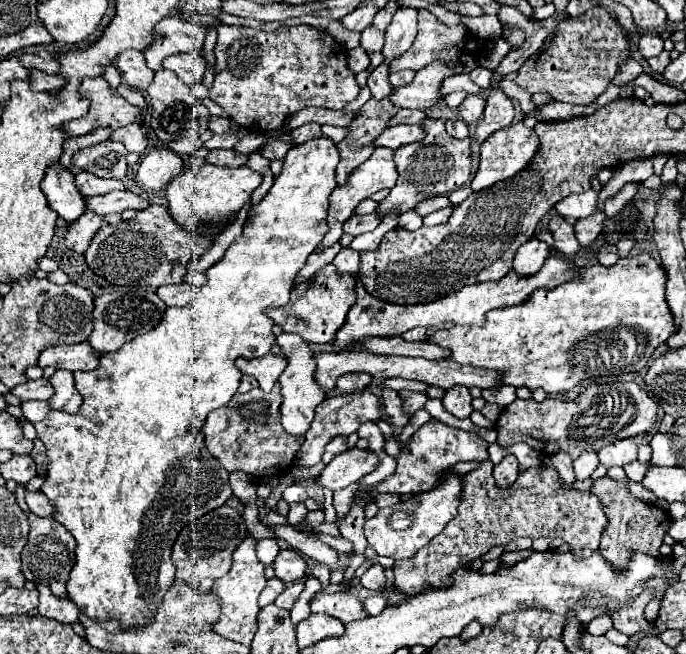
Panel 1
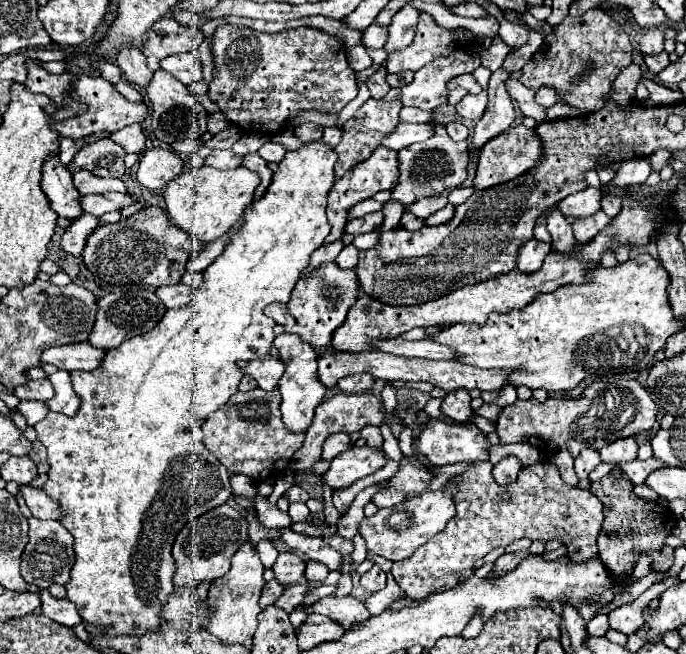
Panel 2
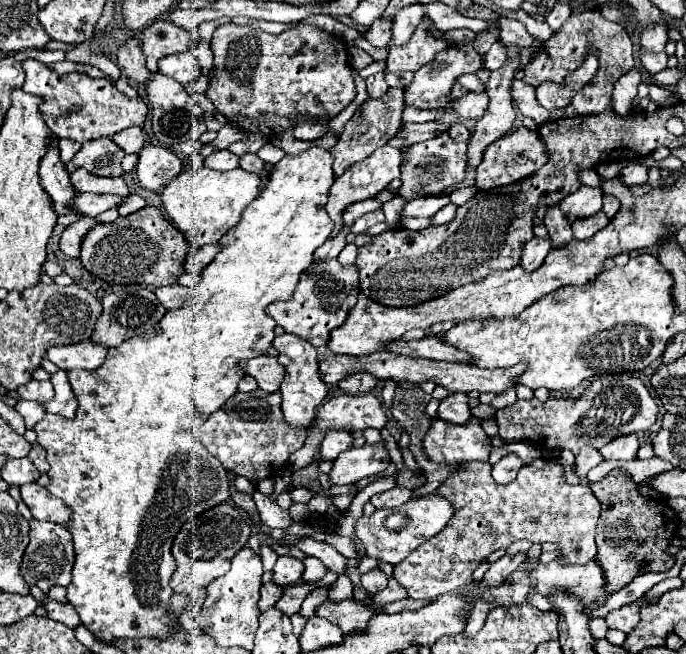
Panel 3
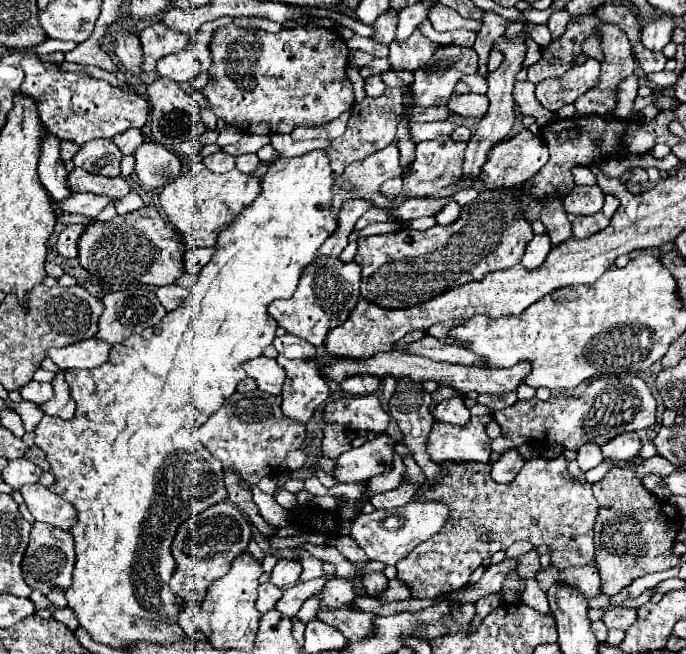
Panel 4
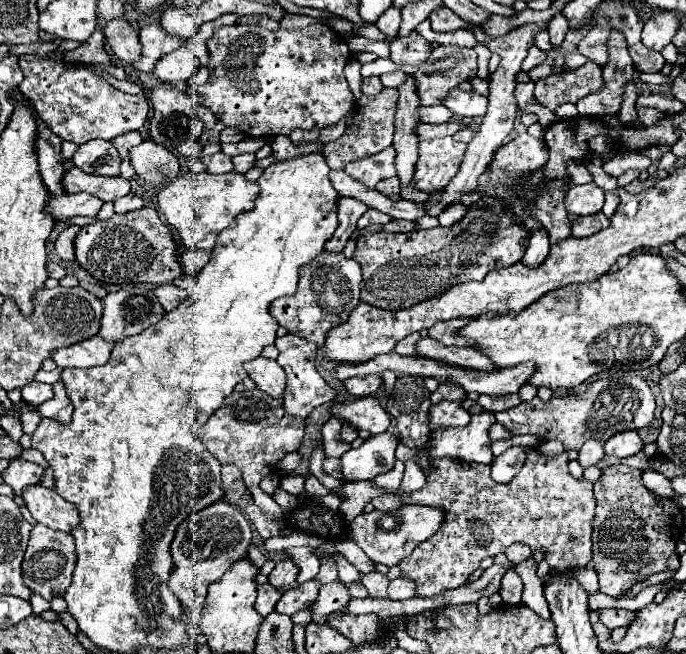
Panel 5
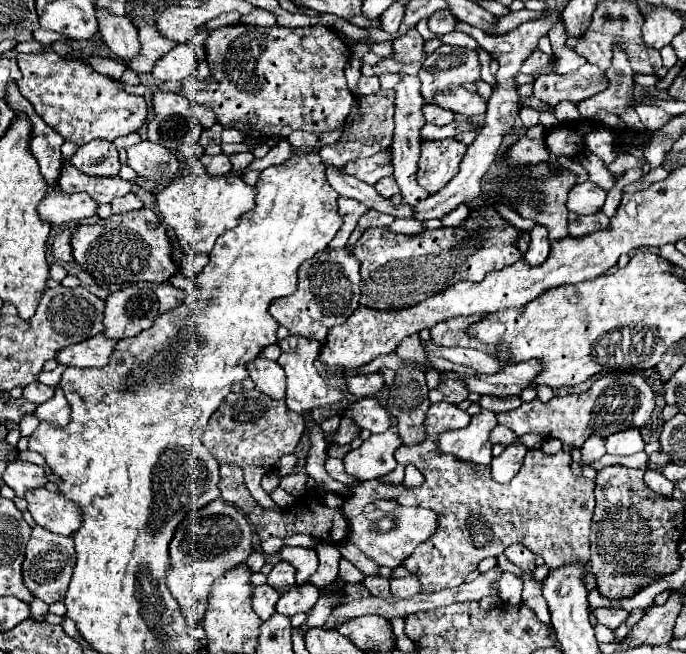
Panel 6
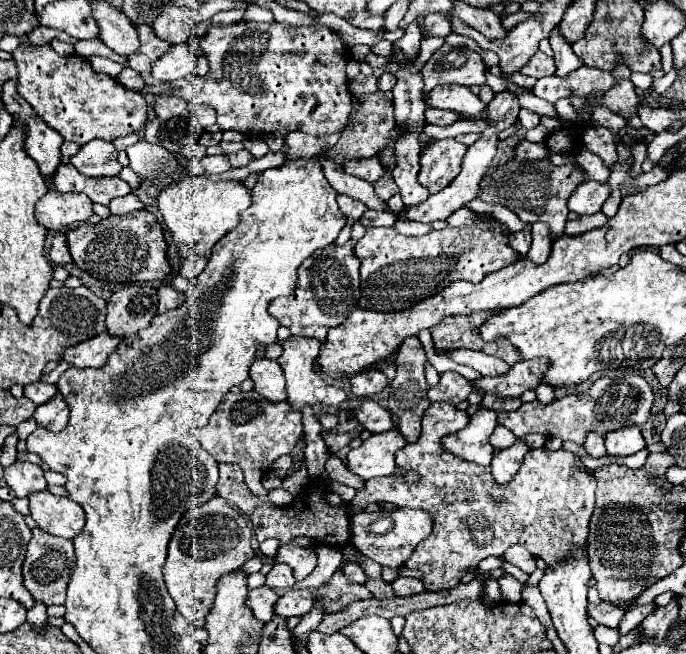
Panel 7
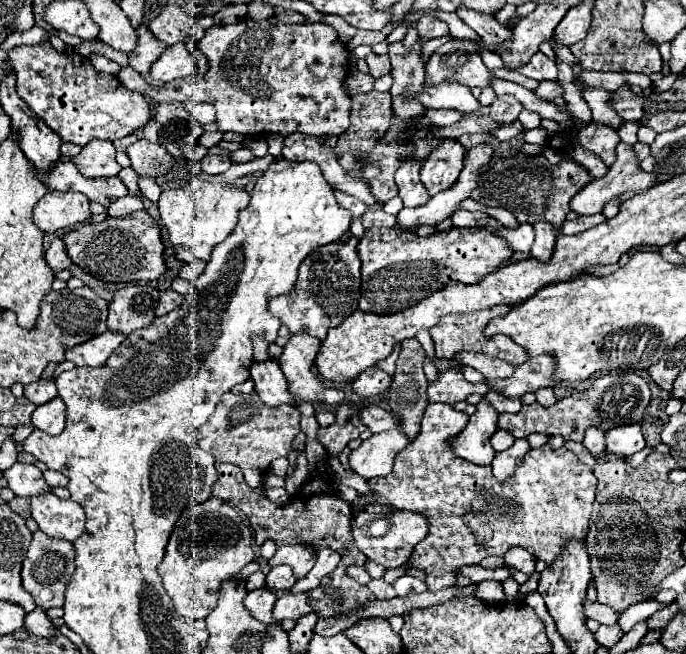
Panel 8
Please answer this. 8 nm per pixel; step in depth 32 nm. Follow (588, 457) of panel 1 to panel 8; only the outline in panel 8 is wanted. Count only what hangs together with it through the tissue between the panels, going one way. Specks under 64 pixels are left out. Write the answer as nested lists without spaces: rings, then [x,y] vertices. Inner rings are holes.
[[[588,428],[586,432],[586,438],[584,438],[584,446],[588,448],[588,452],[598,458],[598,456],[604,456],[606,448],[604,448],[604,432],[596,430],[596,428]]]

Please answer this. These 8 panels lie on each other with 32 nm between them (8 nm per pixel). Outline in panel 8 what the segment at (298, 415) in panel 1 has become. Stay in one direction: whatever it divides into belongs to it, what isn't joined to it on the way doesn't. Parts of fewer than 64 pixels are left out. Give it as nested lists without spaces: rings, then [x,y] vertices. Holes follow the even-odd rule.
[[[290,336],[290,340],[284,346],[282,356],[278,358],[278,364],[288,380],[288,390],[296,398],[296,406],[300,402],[322,402],[322,404],[332,404],[332,406],[338,406],[344,402],[342,390],[324,388],[322,380],[316,376],[316,372],[312,372],[318,350],[320,350],[320,340],[316,340],[314,336]]]

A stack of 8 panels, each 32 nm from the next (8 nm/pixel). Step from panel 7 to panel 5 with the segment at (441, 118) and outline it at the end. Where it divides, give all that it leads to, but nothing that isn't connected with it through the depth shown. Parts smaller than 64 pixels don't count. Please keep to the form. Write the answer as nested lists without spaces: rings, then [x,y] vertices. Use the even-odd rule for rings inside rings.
[[[420,106],[416,112],[420,122],[448,122],[452,118],[452,112],[446,106]]]

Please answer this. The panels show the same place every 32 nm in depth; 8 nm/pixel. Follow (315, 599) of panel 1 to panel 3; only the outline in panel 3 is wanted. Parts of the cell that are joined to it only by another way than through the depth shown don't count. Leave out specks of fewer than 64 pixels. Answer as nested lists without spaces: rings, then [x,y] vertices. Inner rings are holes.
[[[346,598],[346,600],[340,600],[340,602],[326,600],[326,602],[322,602],[316,608],[316,614],[332,620],[336,626],[340,626],[340,630],[344,634],[348,634],[348,632],[362,632],[366,628],[368,620],[374,616],[356,598]]]

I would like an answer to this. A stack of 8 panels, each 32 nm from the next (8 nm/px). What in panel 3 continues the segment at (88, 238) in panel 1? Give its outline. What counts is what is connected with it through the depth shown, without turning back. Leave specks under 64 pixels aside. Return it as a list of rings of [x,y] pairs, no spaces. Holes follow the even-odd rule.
[[[82,216],[78,222],[70,224],[62,236],[60,236],[60,250],[70,256],[70,258],[78,258],[80,256],[80,244],[84,240],[84,236],[96,226],[96,218],[92,216]]]

